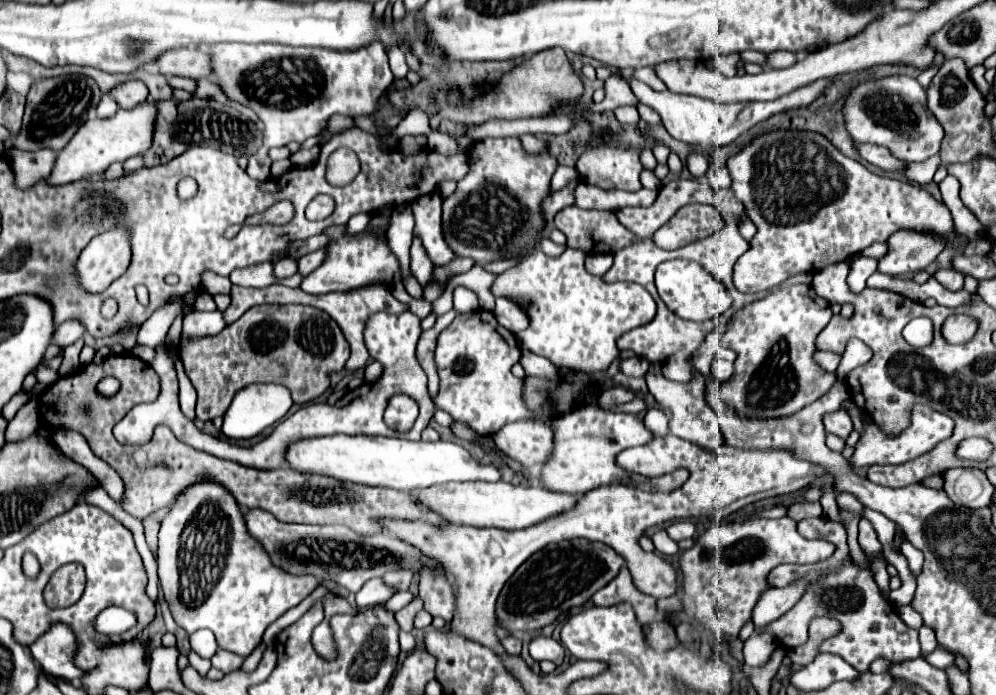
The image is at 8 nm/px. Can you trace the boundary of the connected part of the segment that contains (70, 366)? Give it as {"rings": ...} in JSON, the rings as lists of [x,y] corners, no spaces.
{"rings":[[[82,339],[77,340],[74,344],[64,349],[62,364],[58,370],[60,375],[68,375],[80,366],[79,354],[84,346]]]}

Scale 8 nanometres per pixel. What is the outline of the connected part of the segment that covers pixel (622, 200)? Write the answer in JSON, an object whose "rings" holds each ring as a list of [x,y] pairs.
{"rings":[[[582,182],[574,188],[574,206],[582,209],[598,209],[614,211],[628,206],[648,207],[654,204],[658,190],[638,190],[628,192],[623,190],[602,190],[598,186]]]}

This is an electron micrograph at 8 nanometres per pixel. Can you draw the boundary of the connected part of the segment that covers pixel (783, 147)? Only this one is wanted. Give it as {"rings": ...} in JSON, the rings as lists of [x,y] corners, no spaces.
{"rings":[[[768,132],[732,156],[728,160],[728,172],[734,182],[734,196],[744,204],[748,218],[756,226],[750,248],[734,264],[734,286],[740,292],[770,290],[796,272],[812,272],[812,266],[814,270],[822,270],[830,264],[844,262],[874,242],[886,242],[892,232],[902,228],[934,232],[944,236],[954,248],[961,246],[961,239],[952,232],[954,222],[946,204],[936,202],[918,184],[870,172],[814,132]]]}

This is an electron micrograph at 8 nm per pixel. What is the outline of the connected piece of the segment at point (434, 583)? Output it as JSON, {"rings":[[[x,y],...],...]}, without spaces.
{"rings":[[[434,566],[422,568],[420,576],[420,594],[424,600],[424,610],[432,616],[442,616],[446,622],[454,616],[454,588],[442,576],[442,572],[434,572]]]}

